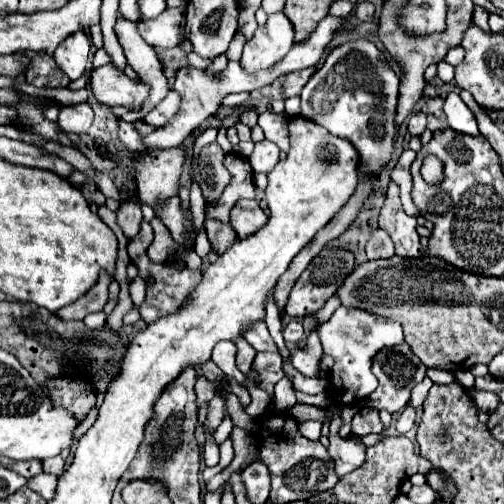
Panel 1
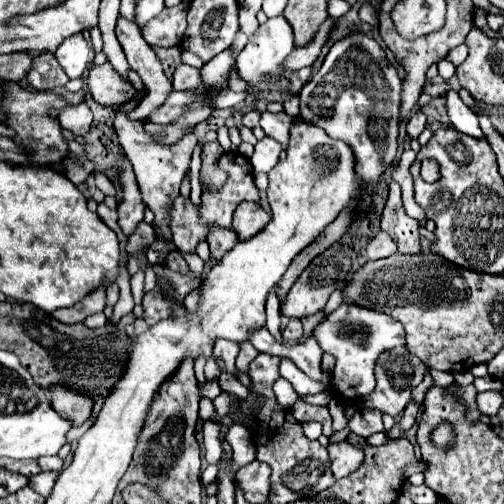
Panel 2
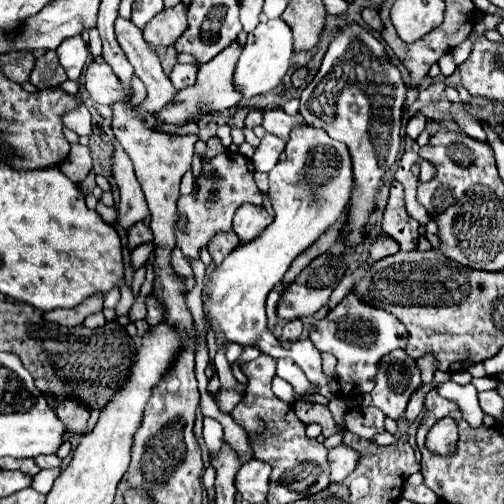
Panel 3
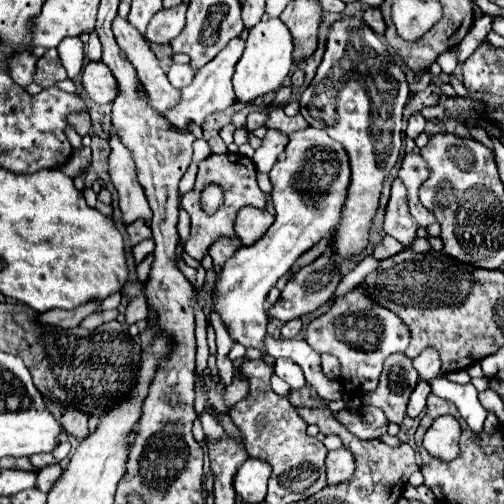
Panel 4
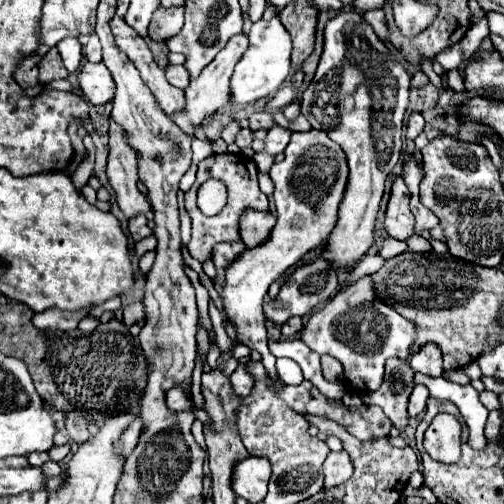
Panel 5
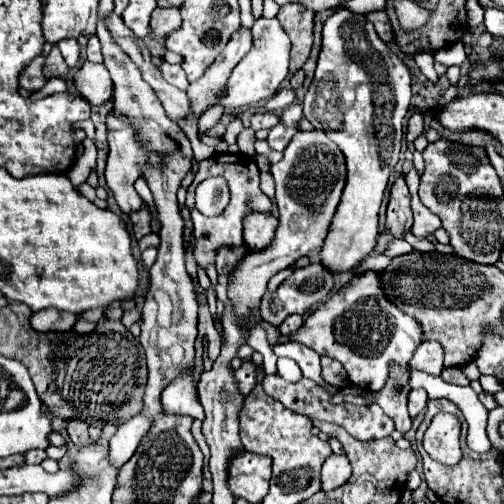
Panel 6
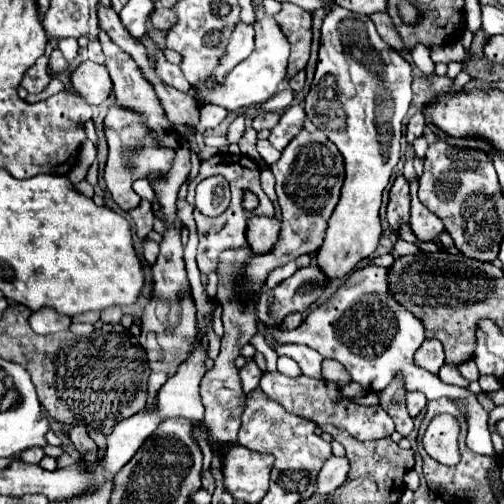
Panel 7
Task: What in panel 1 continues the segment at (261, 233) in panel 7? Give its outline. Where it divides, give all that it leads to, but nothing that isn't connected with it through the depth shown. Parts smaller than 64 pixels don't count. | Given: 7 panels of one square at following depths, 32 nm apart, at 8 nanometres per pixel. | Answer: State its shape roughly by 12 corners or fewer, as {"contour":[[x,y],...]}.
{"contour":[[256,200],[232,208],[230,226],[238,238],[260,230],[268,216]]}

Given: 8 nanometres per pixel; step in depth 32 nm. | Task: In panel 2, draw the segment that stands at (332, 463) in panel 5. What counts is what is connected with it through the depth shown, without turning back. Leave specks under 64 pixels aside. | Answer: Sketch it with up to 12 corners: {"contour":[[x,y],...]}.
{"contour":[[350,442],[328,446],[334,478],[354,472],[364,452]]}

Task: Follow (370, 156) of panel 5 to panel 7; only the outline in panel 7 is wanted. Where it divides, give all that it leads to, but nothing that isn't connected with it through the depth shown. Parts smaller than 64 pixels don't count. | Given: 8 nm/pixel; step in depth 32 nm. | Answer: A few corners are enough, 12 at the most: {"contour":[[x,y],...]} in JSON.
{"contour":[[334,4],[306,118],[342,196],[316,264],[352,272],[382,236],[412,66]]}

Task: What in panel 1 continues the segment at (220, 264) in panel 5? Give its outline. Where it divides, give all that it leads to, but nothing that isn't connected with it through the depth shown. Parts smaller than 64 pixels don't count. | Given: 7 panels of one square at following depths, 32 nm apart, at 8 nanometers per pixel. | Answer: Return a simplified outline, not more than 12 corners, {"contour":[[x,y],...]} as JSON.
{"contour":[[204,220],[208,240],[222,254],[236,240],[230,224]]}

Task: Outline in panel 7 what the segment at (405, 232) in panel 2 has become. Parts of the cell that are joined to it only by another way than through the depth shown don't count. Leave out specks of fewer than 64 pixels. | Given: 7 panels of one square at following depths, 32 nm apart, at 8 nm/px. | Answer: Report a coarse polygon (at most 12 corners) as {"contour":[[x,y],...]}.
{"contour":[[408,180],[390,188],[386,220],[396,234],[410,224]]}

